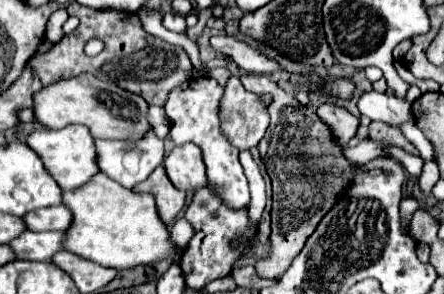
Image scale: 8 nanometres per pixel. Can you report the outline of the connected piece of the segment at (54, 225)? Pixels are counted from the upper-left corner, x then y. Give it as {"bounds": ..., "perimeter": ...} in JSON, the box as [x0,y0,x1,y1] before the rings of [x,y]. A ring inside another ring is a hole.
{"bounds":[23,204,73,232],"perimeter":[[[59,204],[59,206],[53,206],[53,208],[33,210],[31,214],[25,214],[23,220],[27,222],[27,228],[33,230],[33,232],[43,232],[43,230],[65,232],[73,222],[73,214],[67,206]]]}

